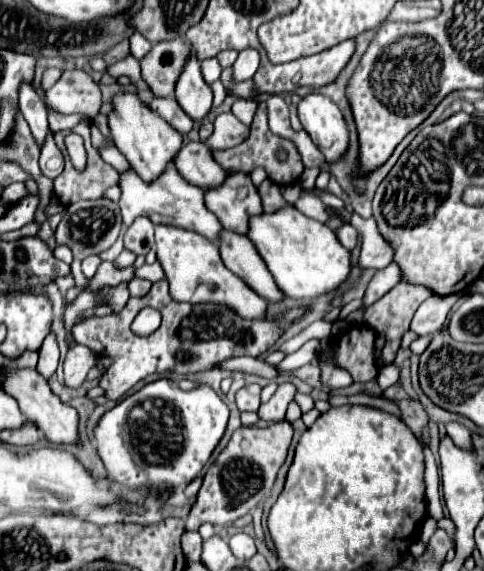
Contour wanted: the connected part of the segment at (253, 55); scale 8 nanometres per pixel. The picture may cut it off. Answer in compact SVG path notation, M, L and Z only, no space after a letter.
M249 48L249 50L239 52L237 62L233 64L233 76L235 76L235 80L243 82L243 80L253 78L253 74L257 72L257 66L259 66L259 52L257 50Z

